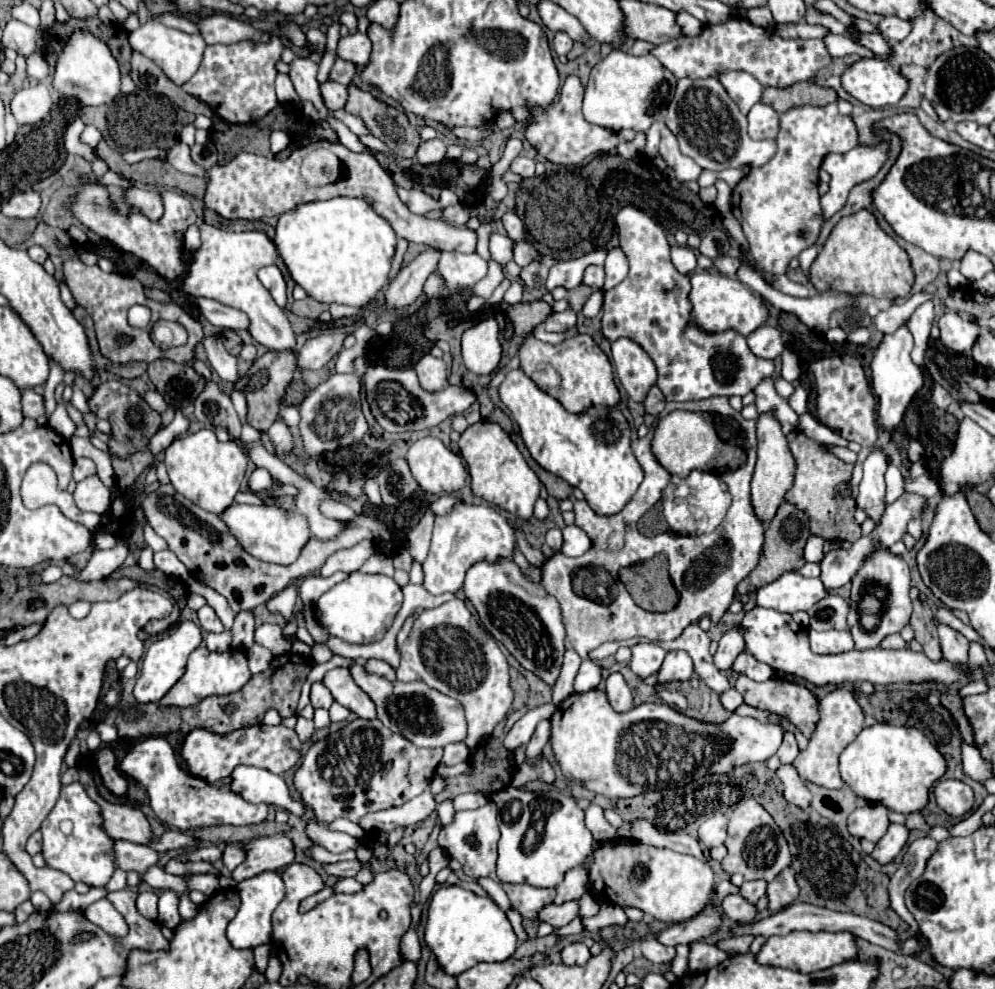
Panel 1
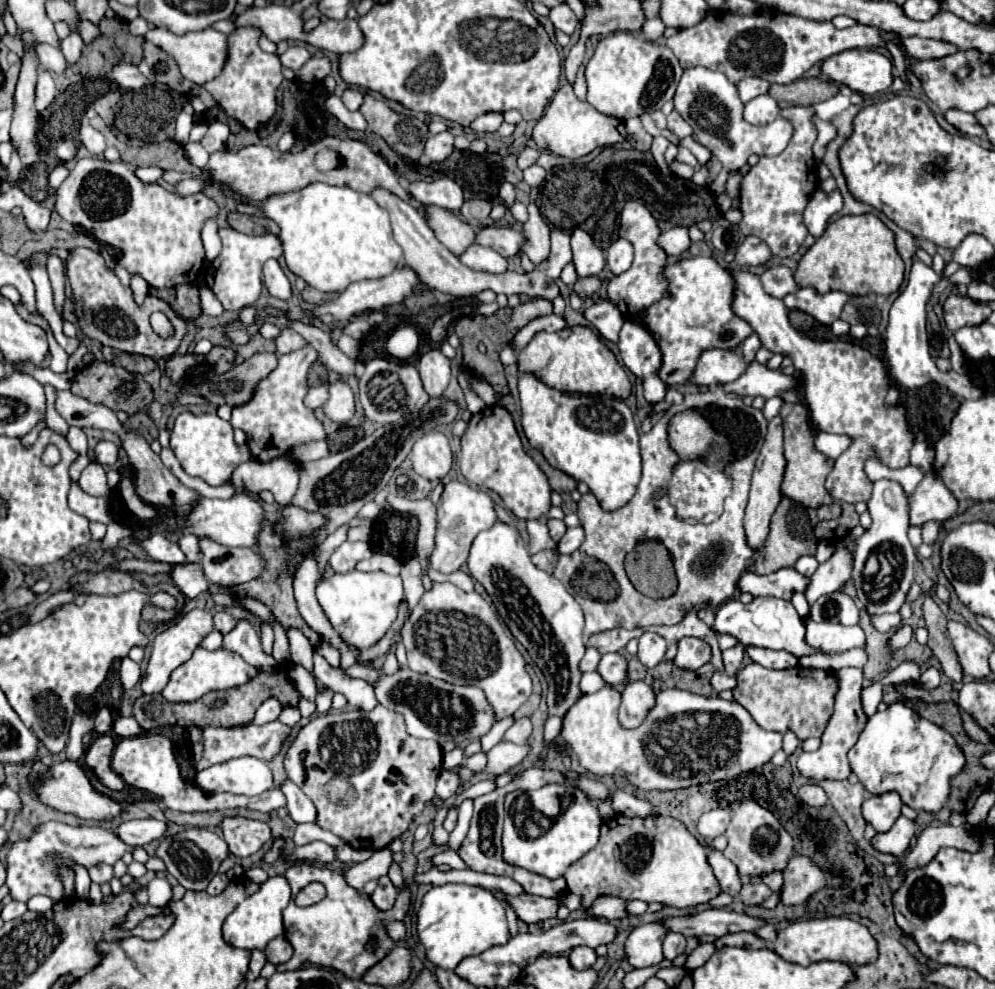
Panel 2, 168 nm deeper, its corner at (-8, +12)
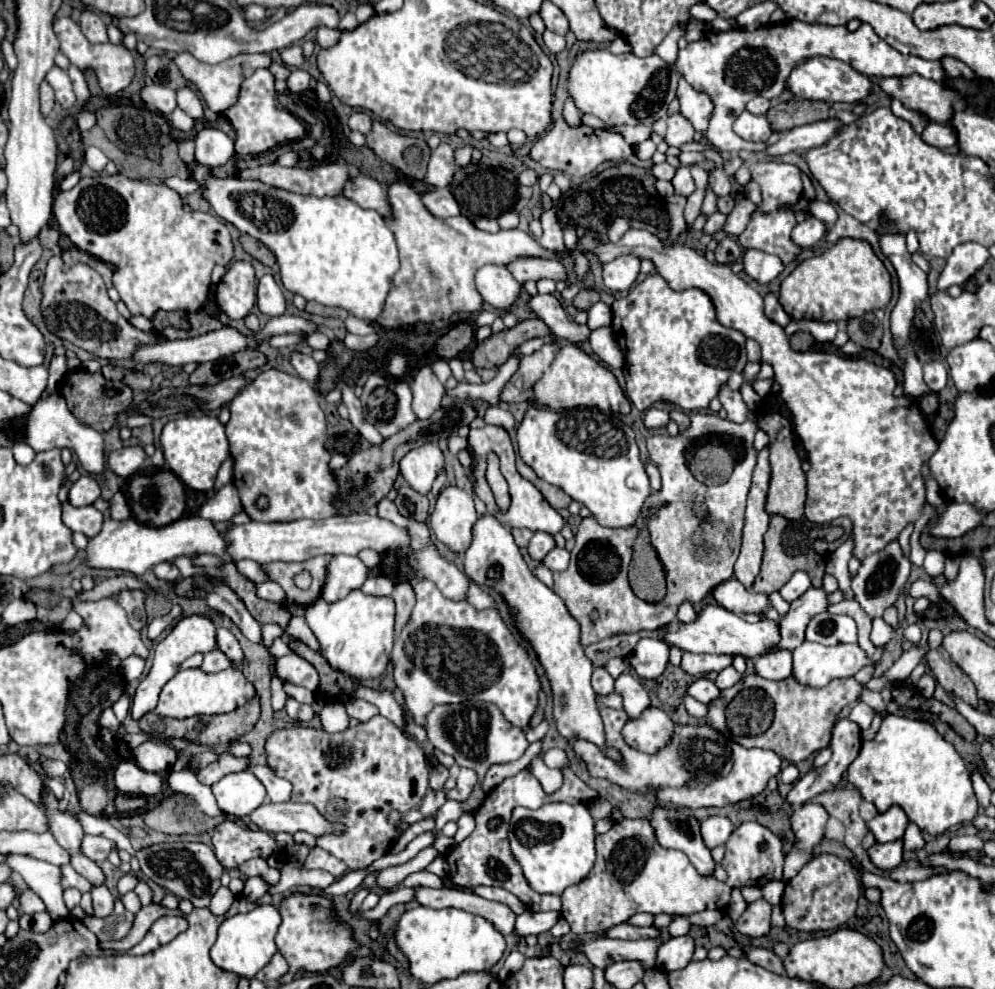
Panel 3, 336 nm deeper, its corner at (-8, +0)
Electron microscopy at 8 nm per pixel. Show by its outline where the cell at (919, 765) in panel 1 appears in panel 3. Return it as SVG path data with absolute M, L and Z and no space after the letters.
M887 716L877 736L871 742L863 742L859 756L847 770L847 778L859 788L862 798L875 804L877 812L885 812L891 806L901 806L909 820L929 834L943 834L955 824L971 822L977 814L977 798L963 758L957 754L953 744L943 740L943 736L939 736L935 728L927 722L909 720L901 716Z

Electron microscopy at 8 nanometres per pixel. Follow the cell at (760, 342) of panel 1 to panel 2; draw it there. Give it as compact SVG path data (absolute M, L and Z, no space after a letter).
M755 332L743 342L743 346L741 346L741 352L743 352L743 356L745 356L745 360L747 362L753 362L753 358L755 358L755 354L757 354L757 350L761 348L763 344L761 344L761 340L759 340L759 336L755 336Z

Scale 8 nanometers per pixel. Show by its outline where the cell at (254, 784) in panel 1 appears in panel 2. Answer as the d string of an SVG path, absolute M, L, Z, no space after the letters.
M243 756L197 772L195 784L201 786L207 794L231 792L231 794L257 796L271 790L273 776L265 760Z

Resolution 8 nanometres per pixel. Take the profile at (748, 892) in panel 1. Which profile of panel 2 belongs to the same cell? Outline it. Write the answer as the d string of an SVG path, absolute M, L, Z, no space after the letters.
M757 882L757 884L745 884L743 890L741 890L741 900L745 904L761 904L767 896L771 894L771 890L767 888L767 884L763 882Z

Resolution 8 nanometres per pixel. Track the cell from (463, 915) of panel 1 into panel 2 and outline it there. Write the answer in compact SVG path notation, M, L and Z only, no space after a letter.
M467 884L433 886L425 894L417 914L417 932L421 944L425 946L427 958L445 970L455 970L463 958L481 954L483 950L497 944L507 944L511 938L505 906L493 896L493 892Z

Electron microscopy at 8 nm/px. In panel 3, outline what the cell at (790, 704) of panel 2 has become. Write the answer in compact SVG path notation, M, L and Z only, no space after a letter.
M757 674L743 676L739 684L735 684L733 688L723 690L721 696L709 704L709 718L705 716L705 720L709 720L715 730L727 728L725 704L729 704L735 698L735 694L743 688L763 688L775 702L775 718L773 718L771 728L765 734L761 734L761 736L743 736L743 738L737 738L737 742L745 748L773 750L777 756L781 756L783 760L789 760L789 762L801 762L801 760L809 758L811 754L827 748L829 740L831 740L831 730L833 730L835 720L837 720L837 714L841 712L843 706L859 700L859 696L863 692L863 686L855 678L831 680L823 688L807 688L807 686L801 686L795 678L785 678L785 680L779 680L779 682L771 682L771 680L765 680Z

